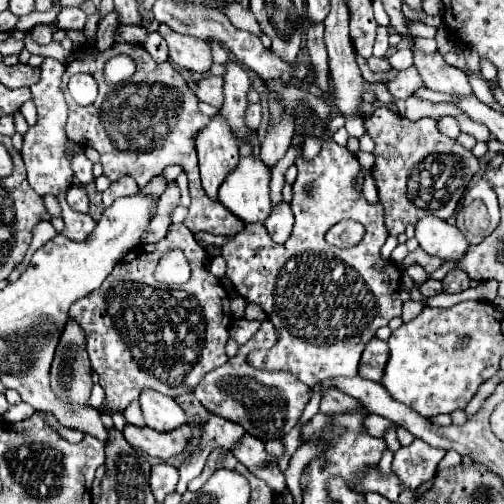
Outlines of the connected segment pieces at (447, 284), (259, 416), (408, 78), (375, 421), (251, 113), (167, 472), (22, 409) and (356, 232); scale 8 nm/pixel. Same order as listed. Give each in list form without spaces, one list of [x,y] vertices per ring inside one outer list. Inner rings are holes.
[[[451,270],[445,278],[443,278],[443,290],[445,292],[463,292],[469,288],[471,278],[465,274],[465,270]]]
[[[263,320],[255,336],[239,348],[239,352],[221,368],[211,370],[201,378],[193,394],[213,414],[219,414],[231,422],[241,424],[251,436],[261,442],[273,438],[285,438],[285,434],[299,422],[309,398],[311,388],[297,380],[289,370],[259,370],[247,362],[249,352],[259,348],[271,348],[277,342],[277,332],[271,320]]]
[[[415,66],[399,72],[399,76],[393,82],[387,82],[387,90],[391,92],[391,96],[401,98],[401,100],[409,98],[421,86],[423,86],[423,82],[421,82],[421,76]]]
[[[371,414],[371,416],[367,416],[367,420],[365,420],[365,428],[367,428],[367,434],[371,434],[371,436],[383,436],[389,428],[397,428],[397,424],[395,422],[389,422],[387,418],[381,418],[381,416],[377,416],[377,414]]]
[[[249,104],[247,106],[247,112],[245,112],[245,124],[251,130],[257,130],[259,122],[261,122],[261,106],[259,104]]]
[[[159,462],[153,466],[151,470],[151,490],[153,490],[153,496],[157,502],[163,502],[167,494],[171,494],[175,490],[175,484],[179,480],[179,474],[177,474],[177,468],[167,464],[167,462]]]
[[[21,402],[21,404],[17,404],[17,406],[9,406],[9,410],[3,414],[3,420],[5,420],[5,422],[15,424],[15,422],[21,422],[21,420],[29,418],[33,412],[35,412],[35,408],[33,408],[33,406],[29,406],[29,404]]]
[[[353,220],[337,222],[329,232],[327,232],[327,242],[333,246],[353,246],[361,240],[363,228],[357,226]]]

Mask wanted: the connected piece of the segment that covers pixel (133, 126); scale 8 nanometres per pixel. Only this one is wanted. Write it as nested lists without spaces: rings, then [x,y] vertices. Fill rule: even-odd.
[[[115,42],[107,50],[99,50],[97,44],[87,44],[77,54],[77,58],[67,64],[61,78],[61,90],[69,104],[67,136],[79,146],[91,146],[101,154],[103,174],[107,178],[117,180],[121,174],[131,174],[139,188],[145,188],[153,176],[161,174],[165,166],[181,164],[189,176],[191,190],[189,214],[183,224],[193,234],[209,232],[221,236],[237,234],[245,228],[245,222],[241,222],[241,218],[237,220],[237,216],[233,216],[219,200],[205,196],[197,170],[197,154],[193,154],[193,134],[205,126],[205,122],[209,122],[209,116],[199,112],[197,96],[171,62],[155,62],[141,44]],[[119,52],[125,52],[137,60],[137,74],[125,84],[111,86],[103,80],[103,64]],[[75,72],[89,72],[99,84],[99,98],[91,106],[79,106],[71,102],[67,82]]]

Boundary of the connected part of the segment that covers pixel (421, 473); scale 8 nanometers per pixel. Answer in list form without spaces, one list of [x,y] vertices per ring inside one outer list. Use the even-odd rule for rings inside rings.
[[[415,438],[411,446],[399,448],[393,458],[393,474],[409,490],[415,490],[419,484],[435,476],[435,466],[445,456],[443,448],[427,446],[421,438]]]

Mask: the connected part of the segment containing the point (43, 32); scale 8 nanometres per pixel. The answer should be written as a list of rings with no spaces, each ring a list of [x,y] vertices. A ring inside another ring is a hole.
[[[37,24],[37,26],[33,26],[31,28],[31,38],[37,42],[37,44],[41,44],[41,46],[45,46],[45,44],[49,44],[51,40],[53,40],[53,34],[57,32],[57,24]]]

